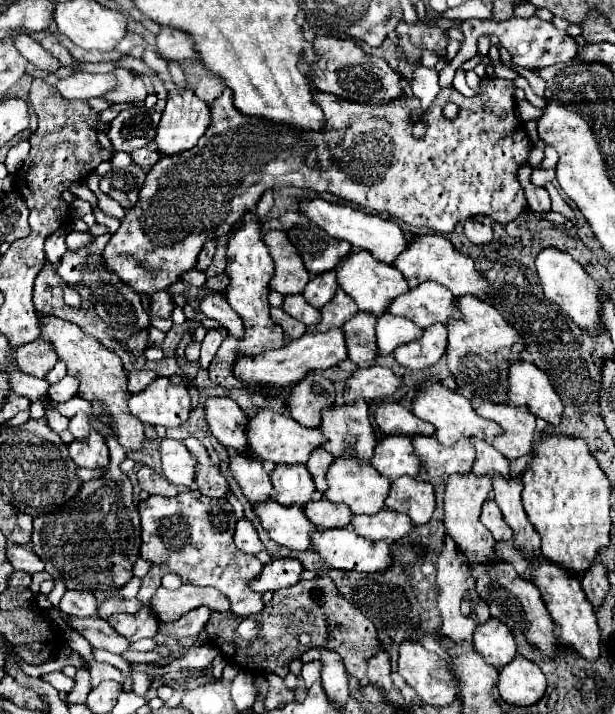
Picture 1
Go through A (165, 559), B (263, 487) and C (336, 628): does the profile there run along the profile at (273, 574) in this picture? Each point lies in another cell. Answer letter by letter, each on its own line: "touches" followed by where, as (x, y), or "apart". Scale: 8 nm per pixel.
A: touches (255, 580)
B: apart
C: touches (287, 586)

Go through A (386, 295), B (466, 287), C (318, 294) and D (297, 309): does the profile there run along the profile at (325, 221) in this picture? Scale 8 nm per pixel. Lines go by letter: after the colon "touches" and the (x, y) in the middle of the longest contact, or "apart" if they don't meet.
A: touches (373, 256)
B: touches (402, 251)
C: apart
D: apart

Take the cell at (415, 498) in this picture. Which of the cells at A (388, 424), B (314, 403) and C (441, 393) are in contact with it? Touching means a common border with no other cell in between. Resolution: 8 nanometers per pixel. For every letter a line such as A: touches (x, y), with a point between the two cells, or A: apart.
A: apart
B: apart
C: apart

